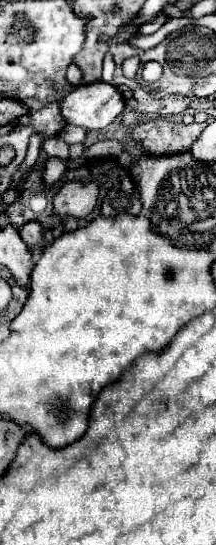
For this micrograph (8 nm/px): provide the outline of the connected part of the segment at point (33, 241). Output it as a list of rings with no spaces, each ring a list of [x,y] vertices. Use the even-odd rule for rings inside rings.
[[[37,221],[25,223],[25,227],[21,227],[19,233],[29,247],[43,247],[45,245],[45,227]]]

